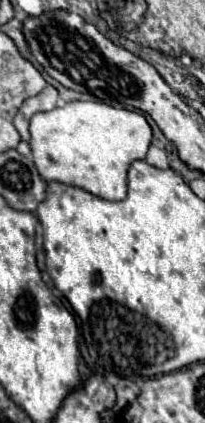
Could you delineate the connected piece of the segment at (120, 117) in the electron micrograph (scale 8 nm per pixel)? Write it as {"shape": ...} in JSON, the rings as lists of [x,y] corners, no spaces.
{"shape":[[[67,102],[51,112],[39,112],[29,122],[33,162],[45,182],[61,182],[69,186],[79,186],[105,200],[125,200],[127,196],[127,170],[131,162],[145,160],[151,146],[151,126],[139,112],[129,112],[125,108],[107,106],[103,102]]]}

